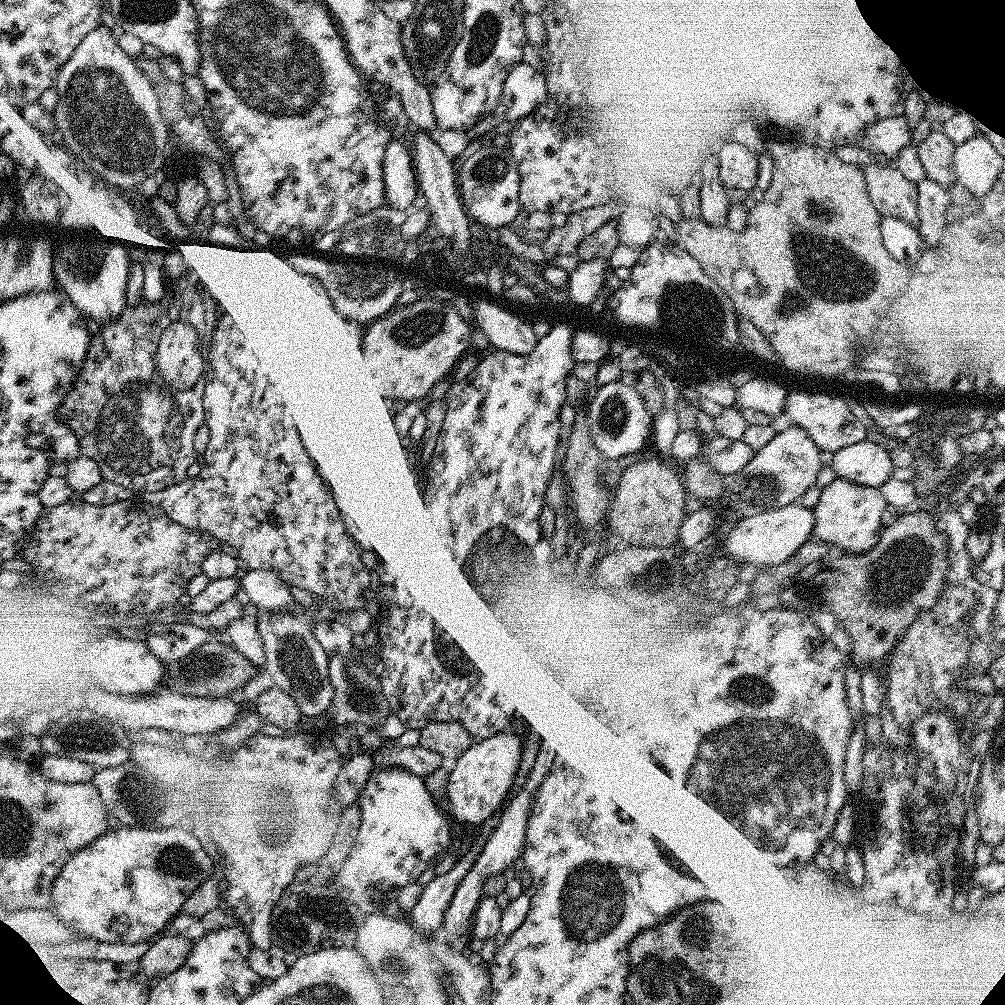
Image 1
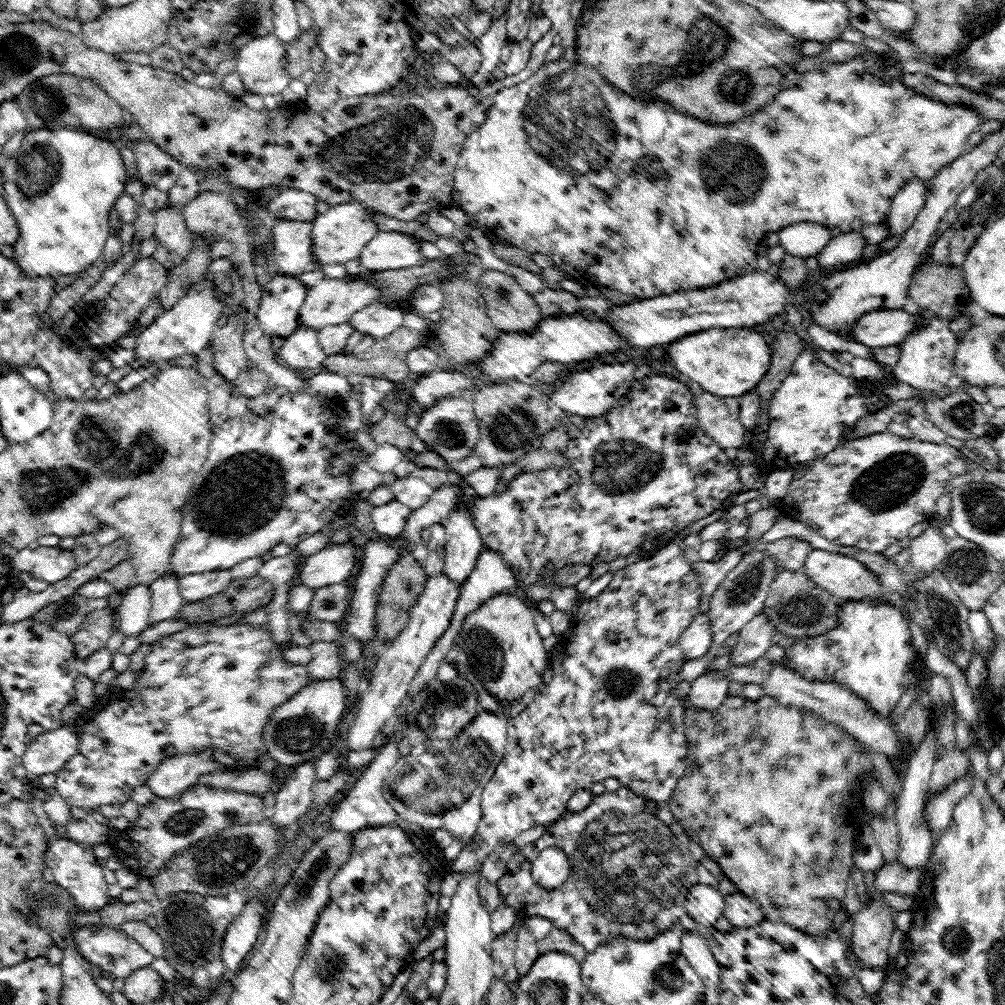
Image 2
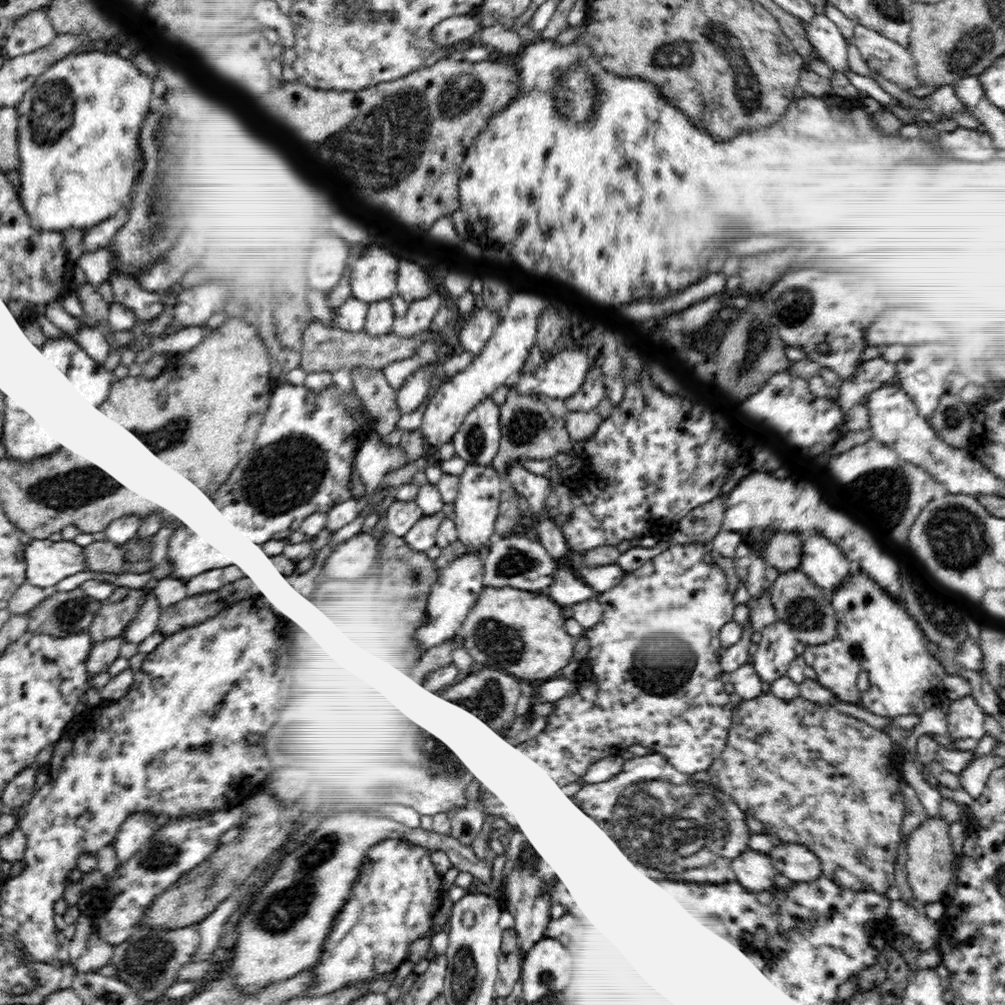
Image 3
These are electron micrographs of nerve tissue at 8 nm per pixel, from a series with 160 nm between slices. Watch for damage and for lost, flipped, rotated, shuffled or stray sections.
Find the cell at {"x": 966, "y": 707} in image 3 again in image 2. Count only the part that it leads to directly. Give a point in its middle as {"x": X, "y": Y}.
{"x": 914, "y": 846}

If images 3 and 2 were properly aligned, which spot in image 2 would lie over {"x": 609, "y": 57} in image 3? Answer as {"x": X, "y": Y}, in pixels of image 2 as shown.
{"x": 593, "y": 91}

